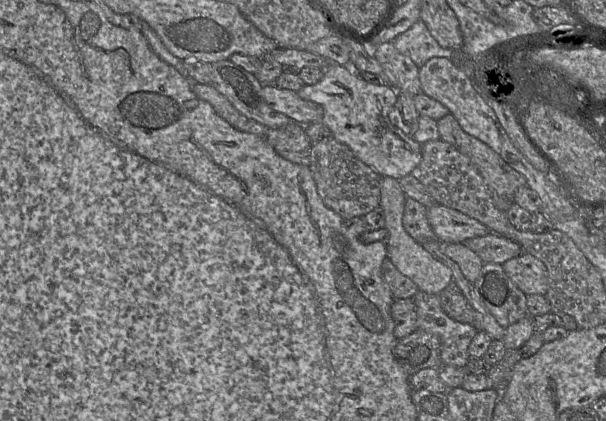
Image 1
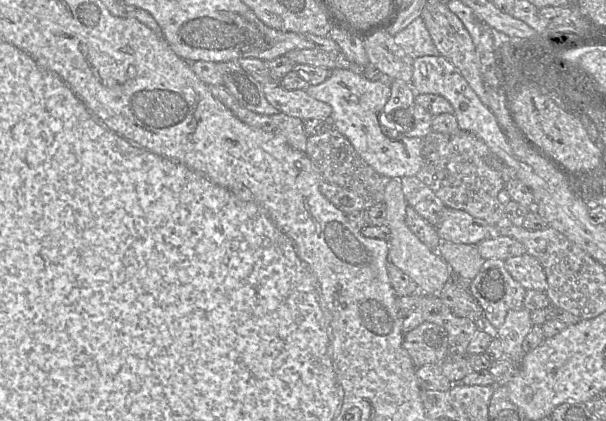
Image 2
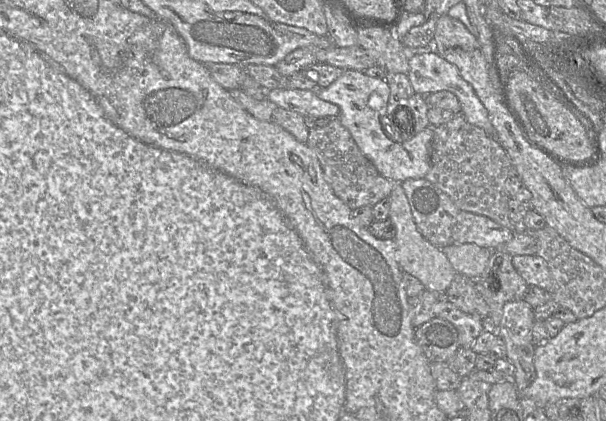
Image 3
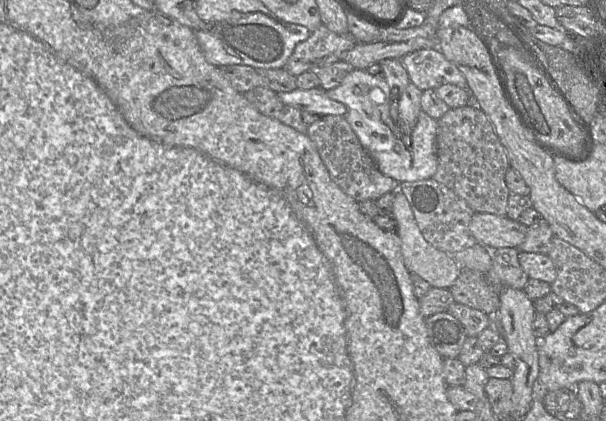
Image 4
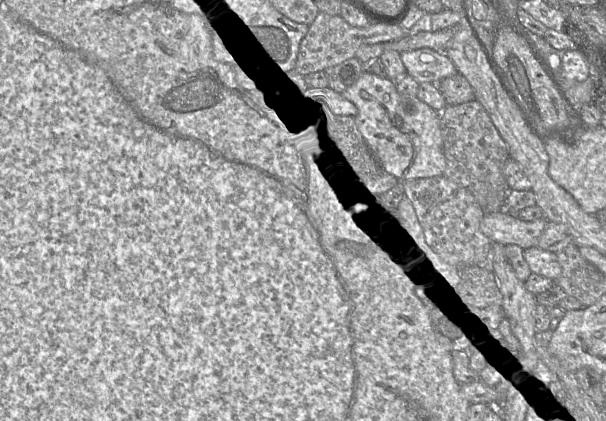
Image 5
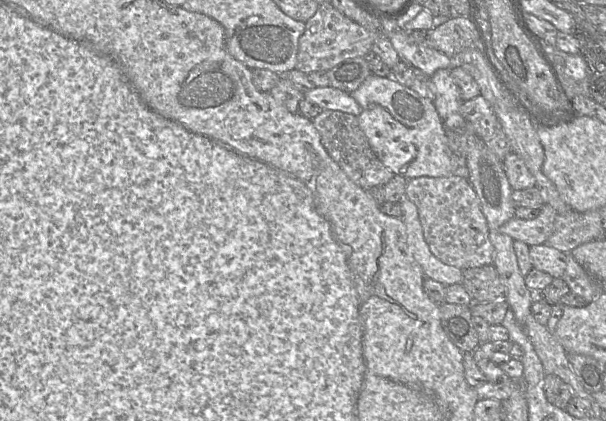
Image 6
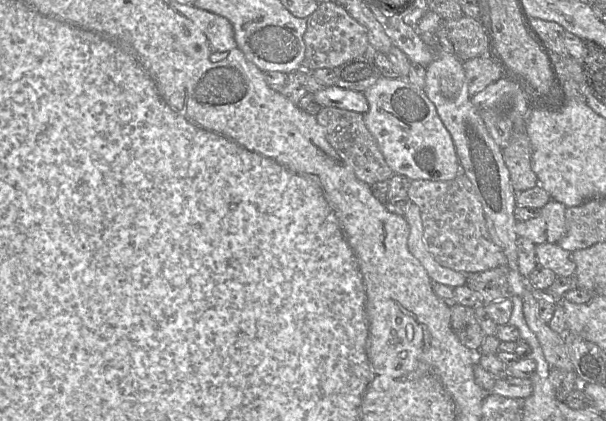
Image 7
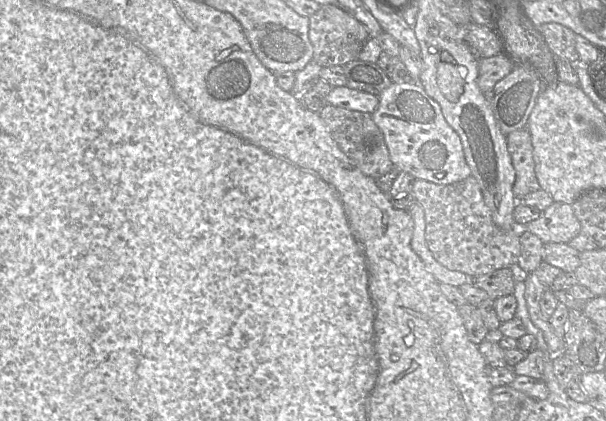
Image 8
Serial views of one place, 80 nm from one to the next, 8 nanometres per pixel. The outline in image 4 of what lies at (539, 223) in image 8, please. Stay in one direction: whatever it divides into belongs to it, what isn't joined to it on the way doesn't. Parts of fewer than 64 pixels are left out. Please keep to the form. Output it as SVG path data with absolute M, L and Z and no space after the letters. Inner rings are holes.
M474 213L469 224L469 232L477 244L491 251L517 248L524 241L528 228L518 220L488 213Z

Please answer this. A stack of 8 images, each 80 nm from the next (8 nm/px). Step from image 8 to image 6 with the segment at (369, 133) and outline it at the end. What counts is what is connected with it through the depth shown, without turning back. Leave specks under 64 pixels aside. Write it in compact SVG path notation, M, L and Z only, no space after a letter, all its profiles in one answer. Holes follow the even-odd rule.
M322 110L312 122L329 156L355 184L368 190L374 186L384 186L393 178L394 173L384 166L372 150L366 135L359 126L357 116L341 111Z

